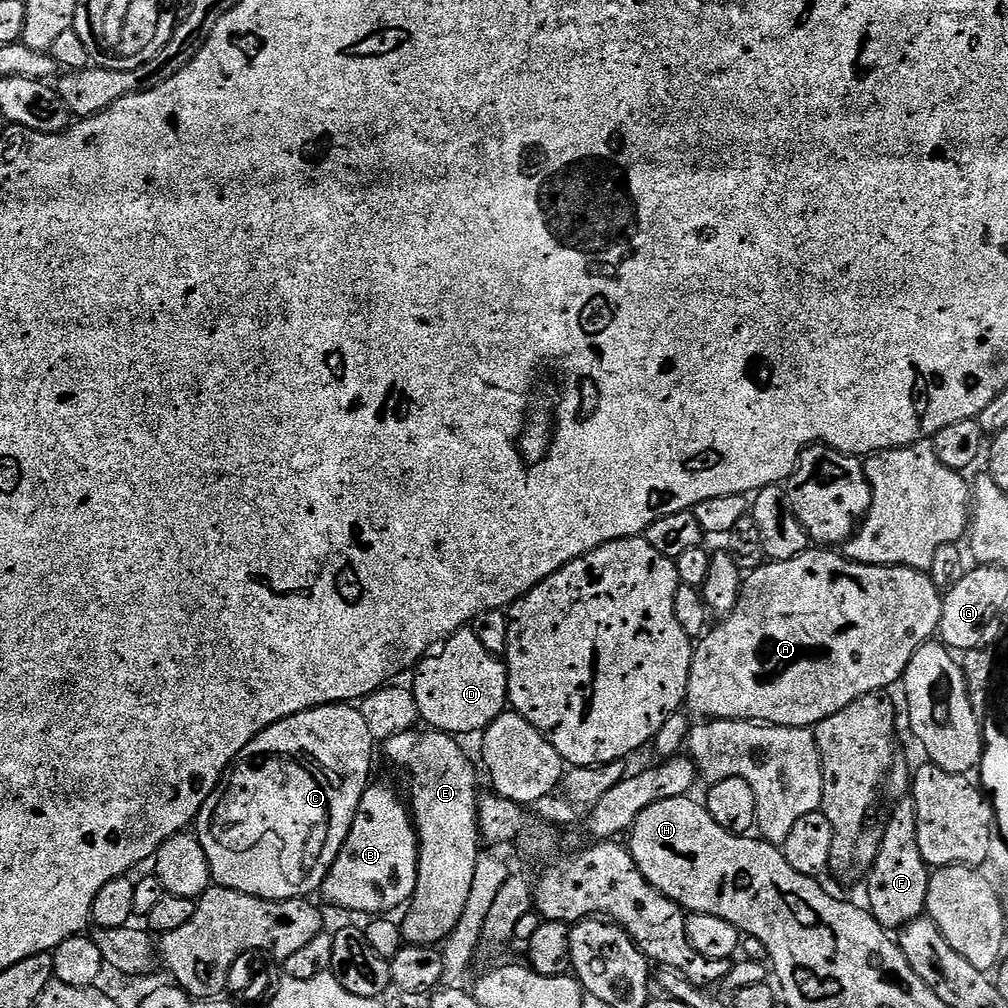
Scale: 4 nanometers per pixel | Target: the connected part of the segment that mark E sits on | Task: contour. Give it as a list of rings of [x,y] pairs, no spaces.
[[[413,730],[390,738],[383,745],[384,752],[400,768],[408,771],[412,779],[410,811],[414,817],[420,842],[420,869],[416,894],[410,901],[412,920],[403,921],[402,931],[409,944],[431,944],[440,946],[458,926],[466,902],[469,901],[470,886],[473,885],[475,867],[482,851],[480,835],[480,796],[476,792],[476,768],[457,737],[435,730]]]

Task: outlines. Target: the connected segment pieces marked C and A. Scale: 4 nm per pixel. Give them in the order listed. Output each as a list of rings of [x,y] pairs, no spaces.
[[[351,703],[327,704],[321,708],[311,708],[305,712],[294,714],[258,734],[232,761],[231,768],[224,774],[215,792],[206,798],[200,815],[194,821],[194,835],[200,840],[202,850],[206,850],[206,858],[210,862],[213,881],[221,888],[238,890],[242,894],[250,894],[263,900],[298,900],[311,897],[312,891],[323,889],[324,879],[334,866],[346,838],[352,832],[352,823],[358,814],[358,806],[368,789],[372,776],[372,747],[374,741],[370,734],[370,726],[366,726],[366,718],[362,718],[359,707]]]
[[[809,550],[789,560],[765,562],[760,567],[751,569],[743,577],[740,597],[732,612],[720,620],[721,624],[717,628],[716,625],[709,627],[699,643],[693,647],[686,697],[687,711],[693,717],[696,715],[696,718],[709,720],[755,720],[761,724],[777,724],[787,728],[812,728],[821,724],[826,718],[830,718],[830,714],[838,714],[838,710],[846,710],[846,706],[850,706],[866,694],[888,690],[891,684],[899,685],[915,651],[939,633],[944,596],[942,588],[940,592],[939,586],[928,577],[927,571],[902,566],[859,564],[836,550],[816,551],[820,552]]]

